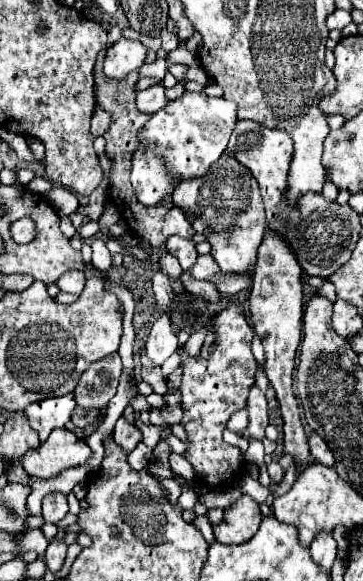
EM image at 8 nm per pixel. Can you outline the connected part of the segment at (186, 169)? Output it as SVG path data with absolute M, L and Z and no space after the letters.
M186 92L182 98L172 100L166 108L152 114L148 124L140 130L140 148L132 160L132 186L136 198L144 206L154 206L164 196L170 196L176 180L194 178L204 172L222 156L228 146L232 128L236 126L236 104L224 98L210 98L204 92Z

